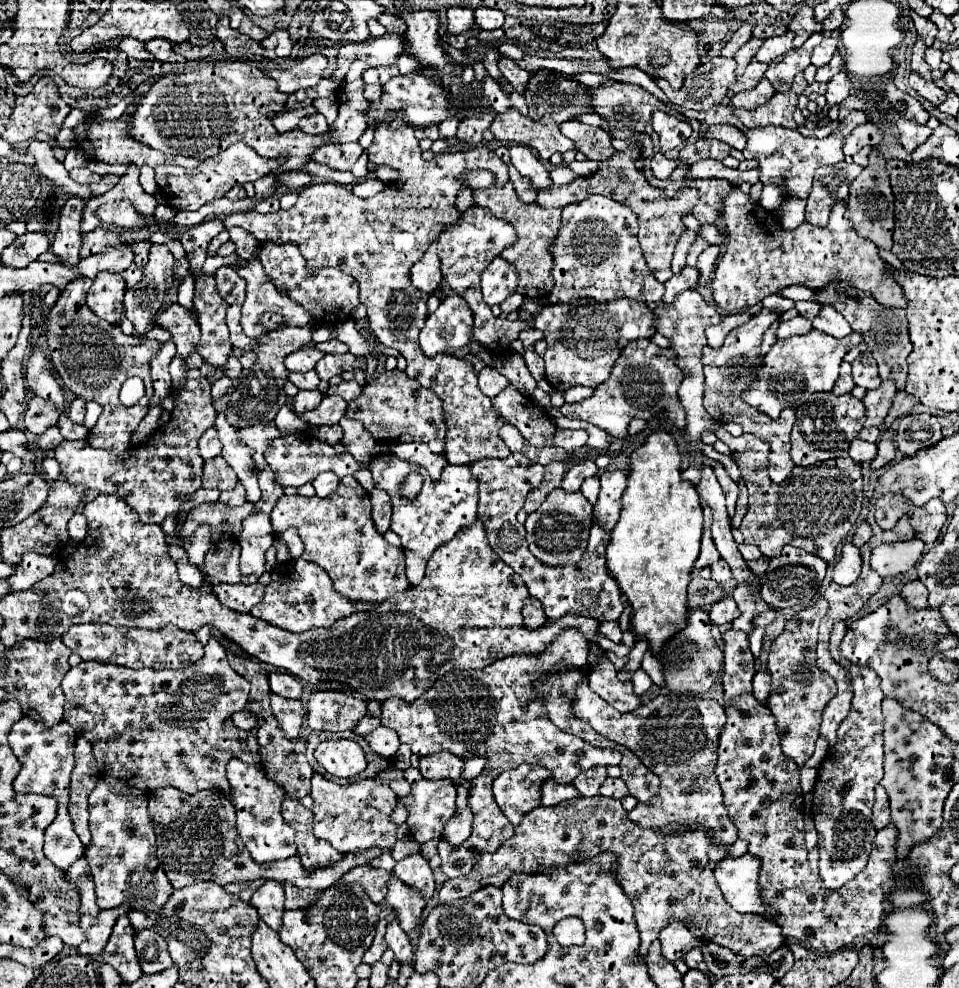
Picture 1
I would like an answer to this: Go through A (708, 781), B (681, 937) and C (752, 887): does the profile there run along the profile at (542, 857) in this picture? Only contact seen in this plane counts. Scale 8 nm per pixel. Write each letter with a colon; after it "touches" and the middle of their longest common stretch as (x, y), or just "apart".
A: touches (650, 828)
B: touches (685, 926)
C: touches (725, 897)

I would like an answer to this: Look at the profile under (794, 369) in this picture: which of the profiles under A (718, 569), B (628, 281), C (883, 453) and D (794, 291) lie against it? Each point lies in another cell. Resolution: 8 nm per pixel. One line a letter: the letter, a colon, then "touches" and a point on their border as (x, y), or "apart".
A: apart
B: apart
C: apart
D: apart

